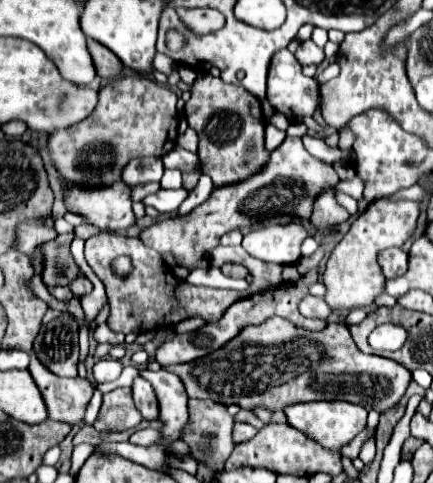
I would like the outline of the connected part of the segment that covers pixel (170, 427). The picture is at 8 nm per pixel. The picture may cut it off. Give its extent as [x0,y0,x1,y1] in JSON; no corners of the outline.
[141,367,189,441]

